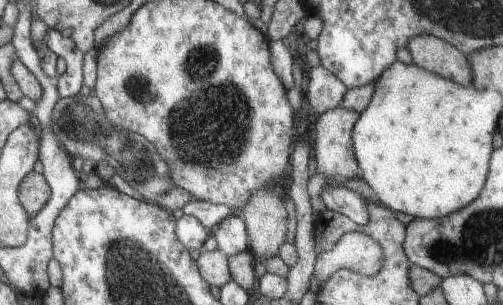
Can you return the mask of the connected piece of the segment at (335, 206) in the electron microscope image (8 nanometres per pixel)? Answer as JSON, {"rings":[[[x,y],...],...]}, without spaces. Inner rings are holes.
{"rings":[[[327,185],[322,189],[319,200],[331,213],[341,214],[356,225],[368,224],[370,218],[368,207],[364,203],[364,198],[357,192],[347,190],[344,187]]]}

